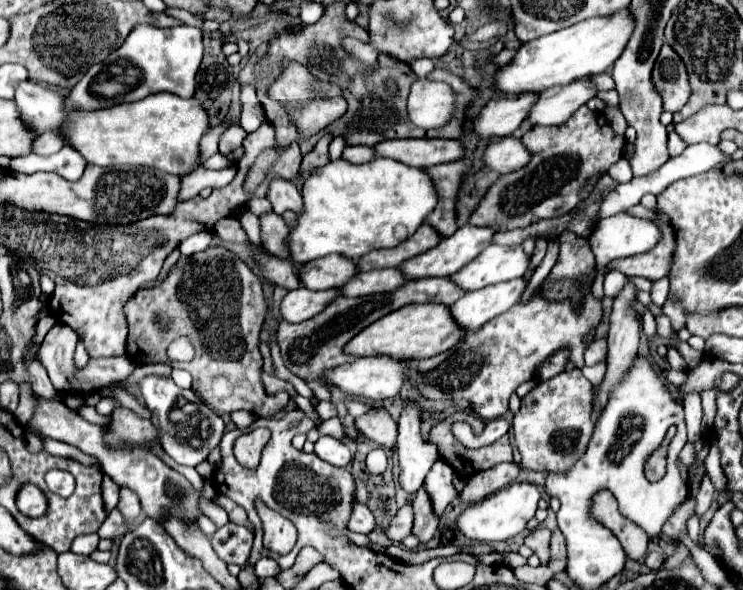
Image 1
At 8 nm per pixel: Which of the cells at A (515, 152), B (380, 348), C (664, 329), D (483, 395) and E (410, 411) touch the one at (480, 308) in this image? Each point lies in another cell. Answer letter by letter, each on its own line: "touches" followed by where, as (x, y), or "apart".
A: apart
B: touches (454, 321)
C: apart
D: touches (493, 318)
E: apart

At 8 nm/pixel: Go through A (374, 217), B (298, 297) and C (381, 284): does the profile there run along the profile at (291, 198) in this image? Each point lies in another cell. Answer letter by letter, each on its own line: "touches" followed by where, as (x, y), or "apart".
A: touches (300, 200)
B: apart
C: apart

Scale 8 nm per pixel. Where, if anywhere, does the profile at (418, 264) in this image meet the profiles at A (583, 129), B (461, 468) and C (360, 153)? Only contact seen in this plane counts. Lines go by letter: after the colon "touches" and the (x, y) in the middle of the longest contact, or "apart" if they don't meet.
A: touches (481, 226)
B: apart
C: apart

